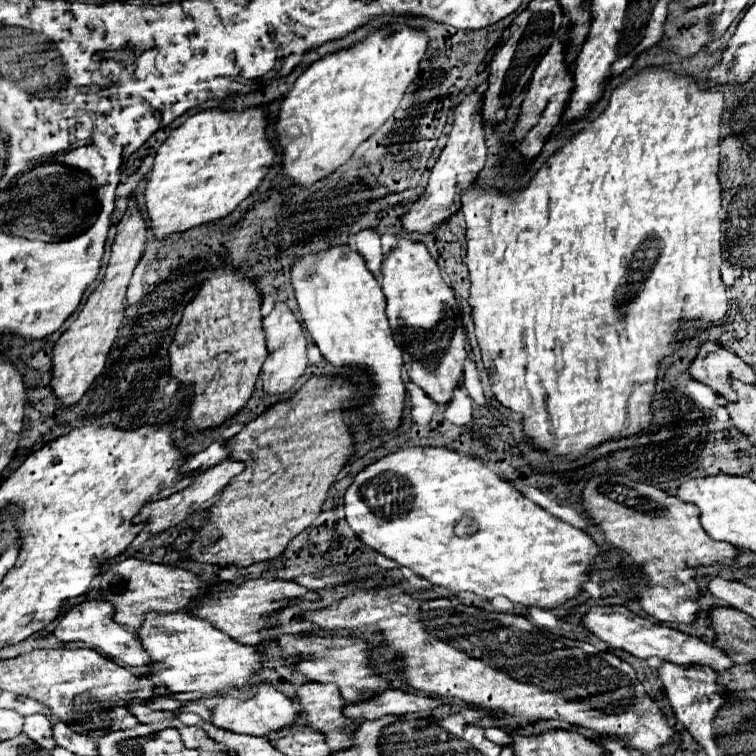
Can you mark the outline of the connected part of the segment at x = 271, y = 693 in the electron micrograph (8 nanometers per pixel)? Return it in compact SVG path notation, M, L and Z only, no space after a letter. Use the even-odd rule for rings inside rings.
M259 683L255 685L255 693L249 699L237 699L229 693L221 693L215 697L217 705L211 713L211 723L221 729L229 729L235 733L247 733L247 735L259 735L265 737L273 731L279 731L283 727L289 727L299 713L297 705L283 693L279 693L271 683Z

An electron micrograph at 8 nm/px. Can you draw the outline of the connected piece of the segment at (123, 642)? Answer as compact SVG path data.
M83 601L79 605L69 607L69 611L65 615L59 615L59 623L57 623L53 635L55 635L55 639L59 639L63 643L79 641L81 647L91 647L101 653L119 653L121 647L127 647L129 655L135 653L135 665L147 665L147 653L143 653L143 647L139 645L139 641L135 641L135 633L121 629L113 621L113 609L111 609L111 603L107 603L107 601Z

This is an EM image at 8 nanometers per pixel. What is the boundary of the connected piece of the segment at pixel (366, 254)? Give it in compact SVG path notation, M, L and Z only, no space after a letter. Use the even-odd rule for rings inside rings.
M363 229L363 231L355 233L355 249L367 261L369 271L377 275L379 273L379 265L383 261L379 233L375 229Z

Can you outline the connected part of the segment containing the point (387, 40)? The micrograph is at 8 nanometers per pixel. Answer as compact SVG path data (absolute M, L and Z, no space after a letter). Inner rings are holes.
M383 25L377 31L369 31L367 37L347 49L329 53L319 61L311 63L295 81L291 91L287 93L285 101L281 103L279 121L277 121L277 135L283 147L283 169L285 175L291 177L299 185L311 185L329 173L333 173L339 165L343 165L357 145L369 139L399 107L405 89L417 77L419 61L427 51L429 35L423 29L411 27L395 27Z

